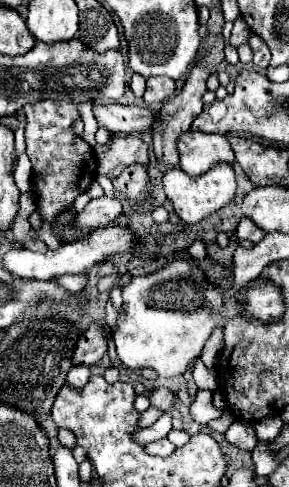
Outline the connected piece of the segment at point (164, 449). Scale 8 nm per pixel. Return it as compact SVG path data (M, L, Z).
M160 439L158 443L152 443L146 447L146 453L158 455L158 457L168 457L174 451L176 451L176 445L172 445L168 439Z

